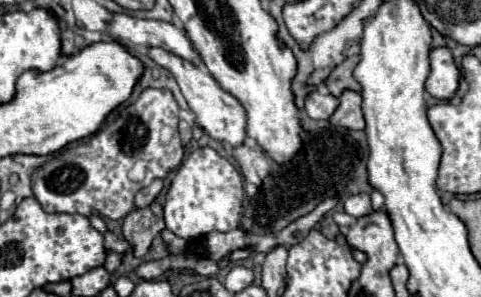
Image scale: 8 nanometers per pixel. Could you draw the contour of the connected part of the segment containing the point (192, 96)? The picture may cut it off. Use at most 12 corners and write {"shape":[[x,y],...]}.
{"shape":[[149,49],[179,83],[203,131],[241,145],[241,103],[193,63]]}

